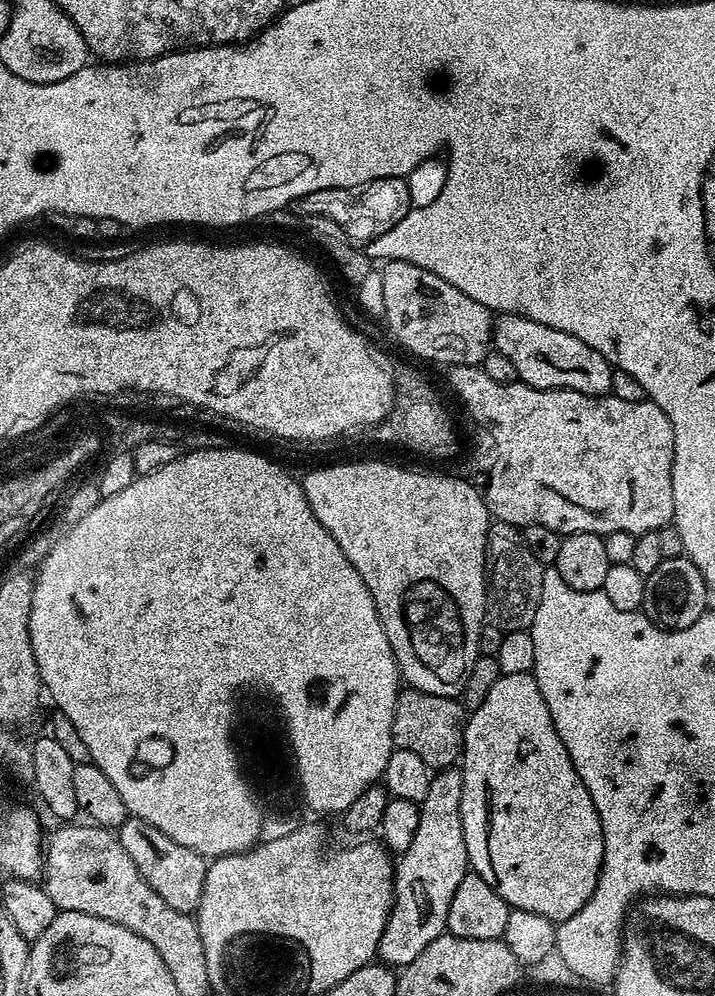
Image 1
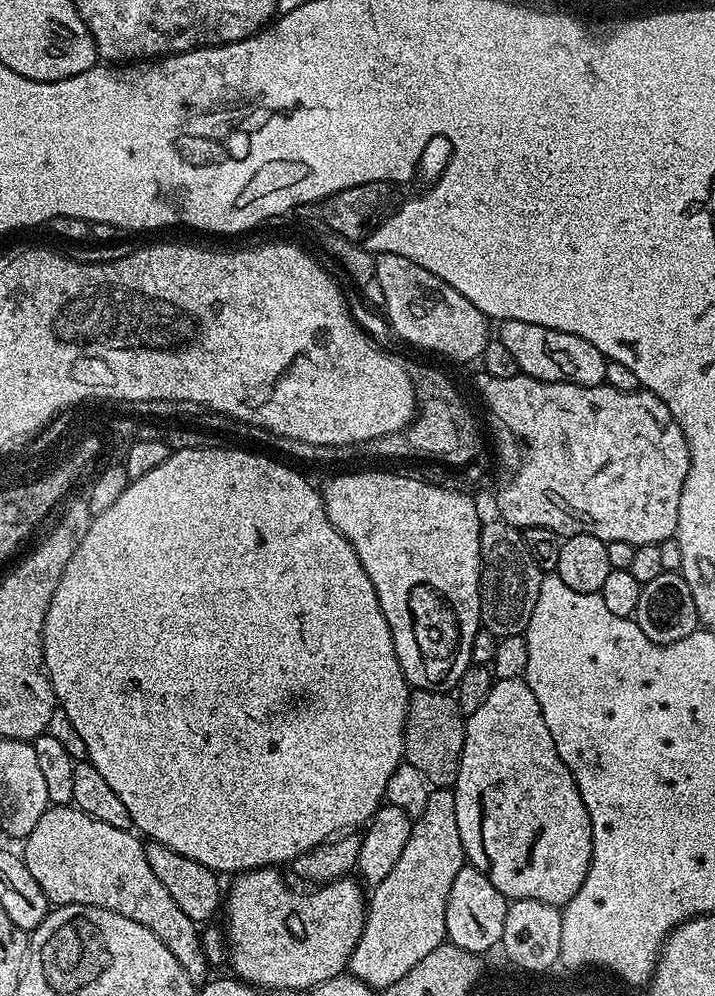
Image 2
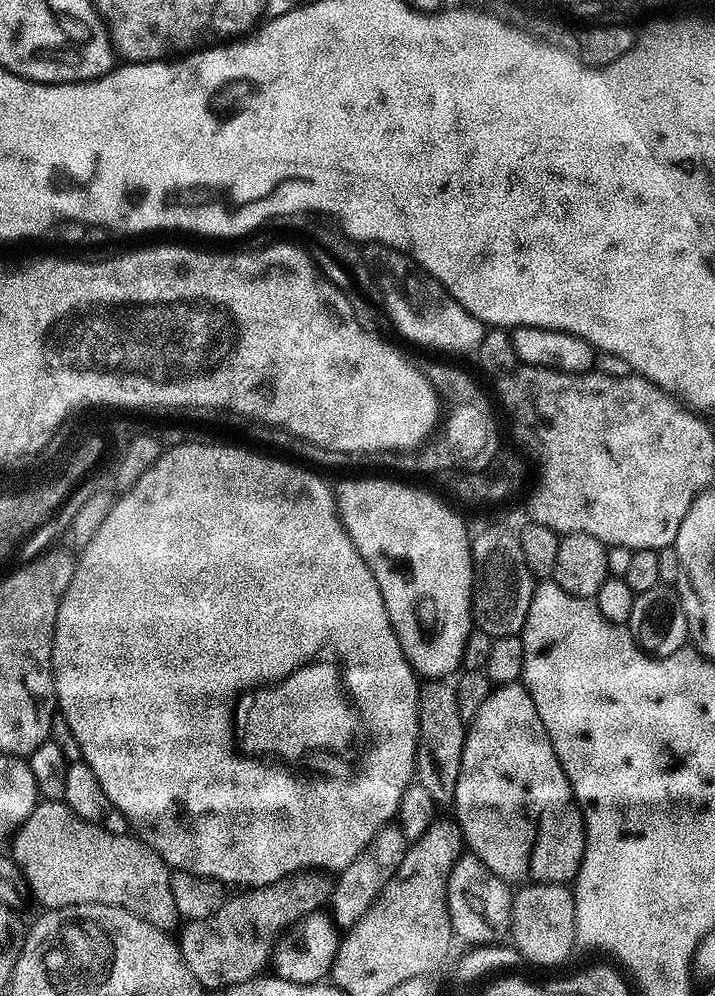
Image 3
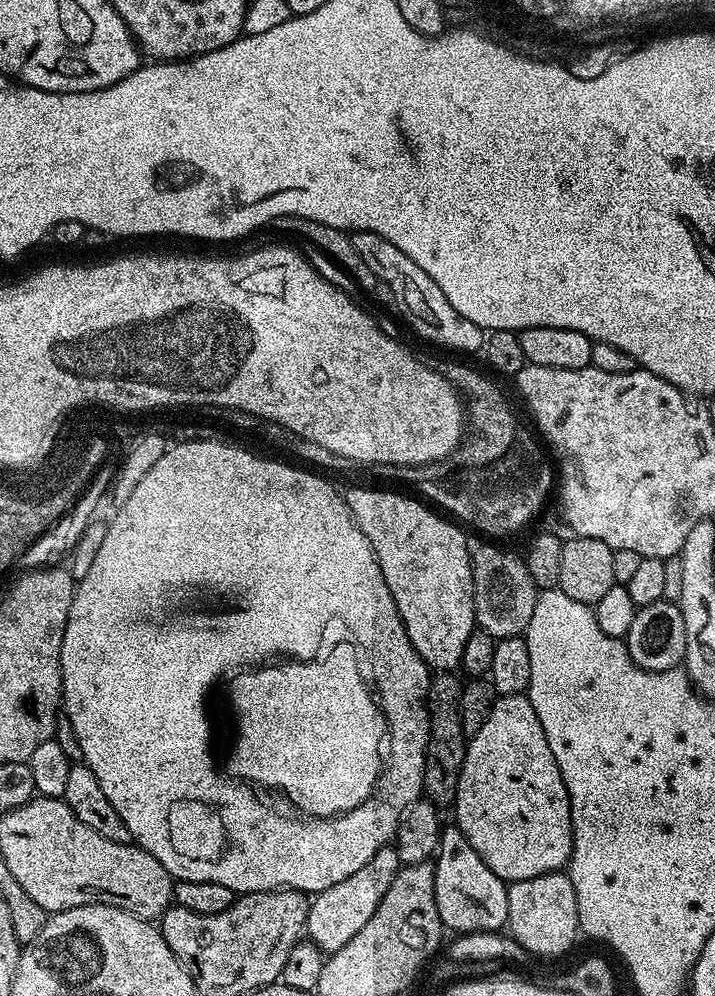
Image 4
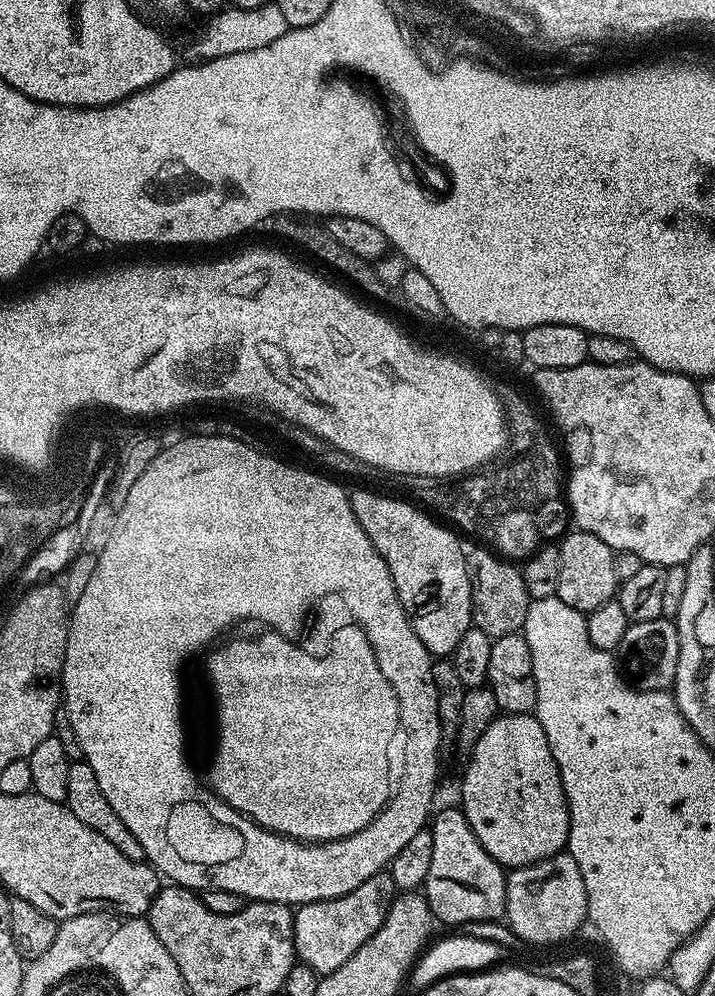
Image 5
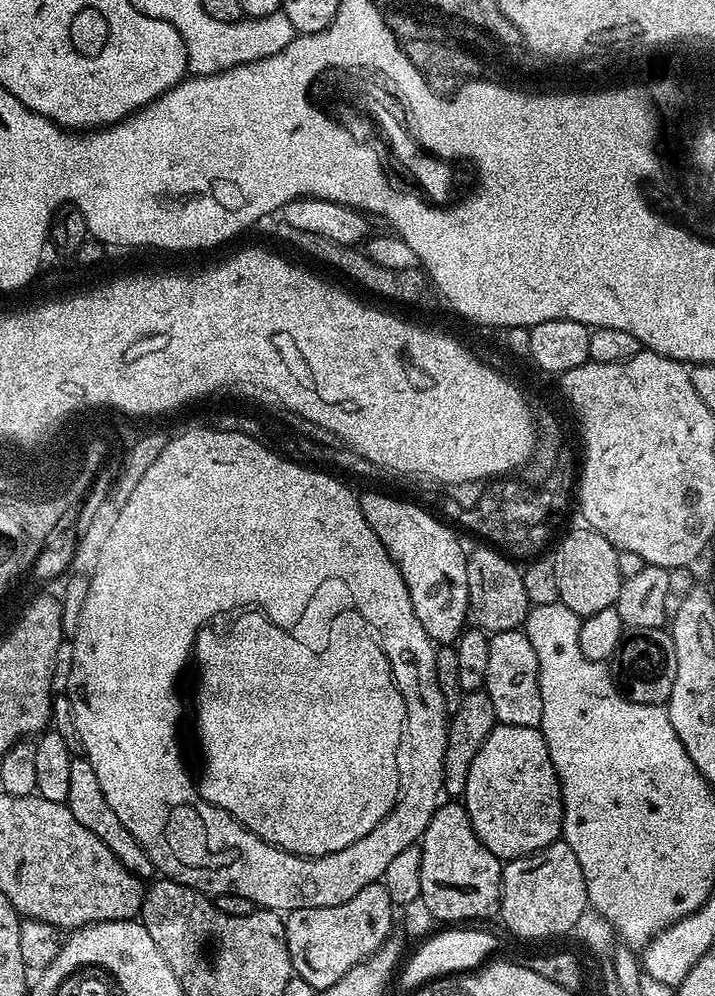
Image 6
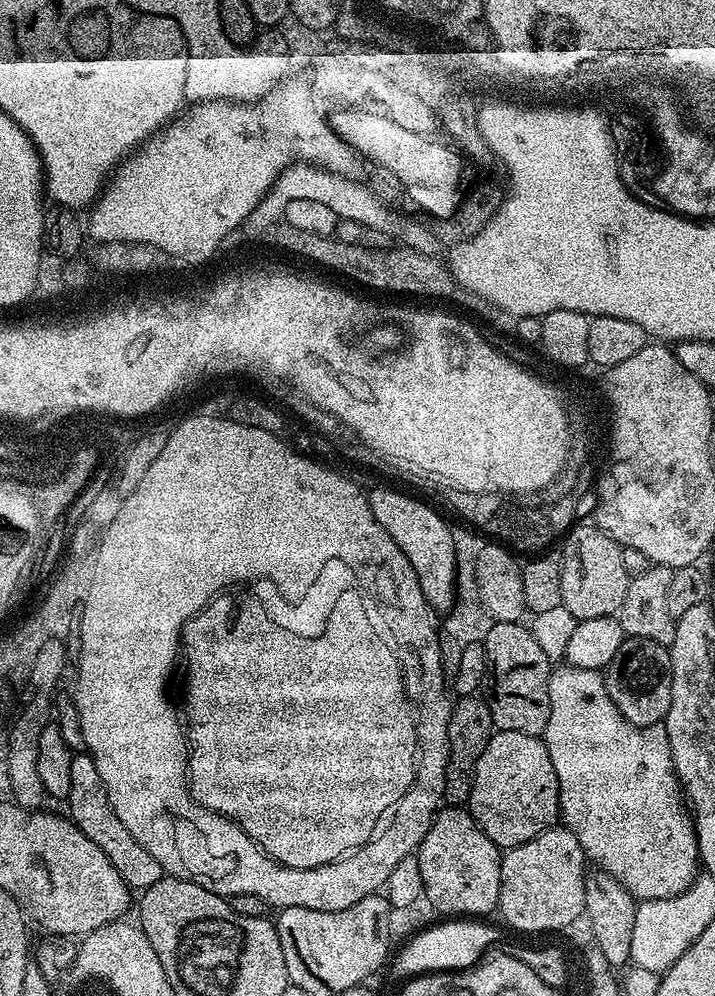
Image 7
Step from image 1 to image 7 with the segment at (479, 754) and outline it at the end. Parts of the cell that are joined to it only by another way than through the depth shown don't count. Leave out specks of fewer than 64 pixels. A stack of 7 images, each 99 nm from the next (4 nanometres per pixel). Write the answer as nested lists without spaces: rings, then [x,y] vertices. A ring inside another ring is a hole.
[[[518,730],[493,731],[490,742],[486,742],[486,750],[482,750],[482,758],[478,758],[474,786],[466,807],[486,838],[493,840],[501,850],[522,846],[530,842],[530,838],[553,827],[561,819],[560,791],[558,774],[554,774],[554,762],[550,762],[550,754],[543,739],[522,734]]]

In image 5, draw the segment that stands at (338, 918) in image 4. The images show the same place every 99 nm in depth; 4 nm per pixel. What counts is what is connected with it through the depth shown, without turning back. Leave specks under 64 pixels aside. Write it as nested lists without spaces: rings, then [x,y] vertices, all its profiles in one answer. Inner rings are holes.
[[[385,870],[366,878],[358,890],[342,894],[338,898],[302,904],[295,909],[294,946],[299,963],[305,964],[317,974],[338,970],[382,926],[390,906],[398,895],[391,871]]]

